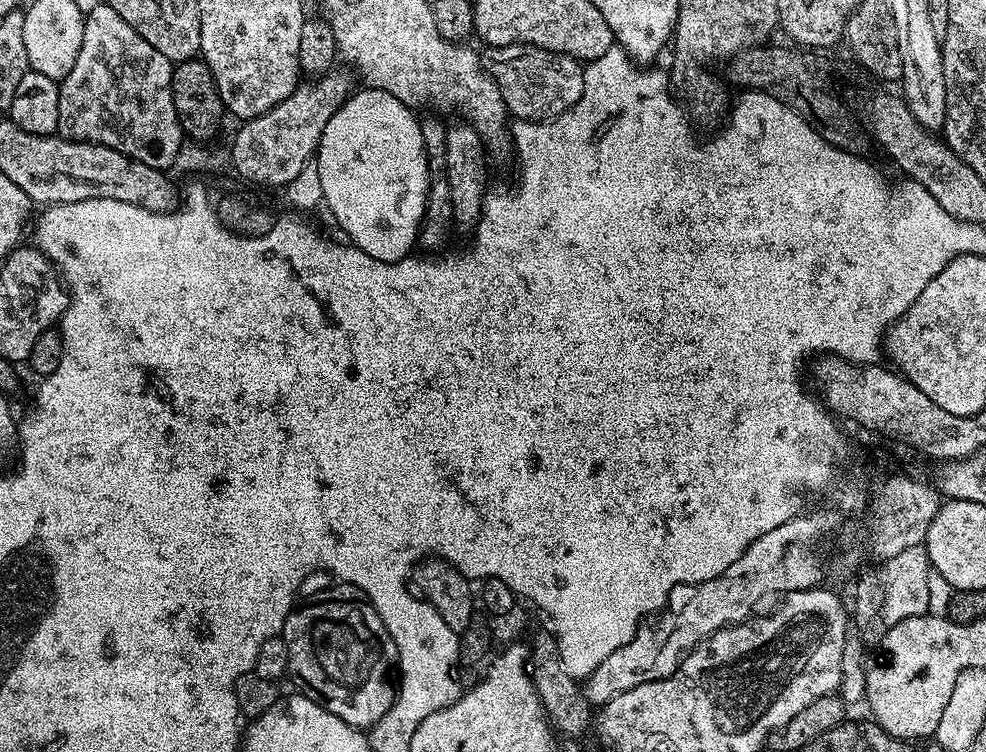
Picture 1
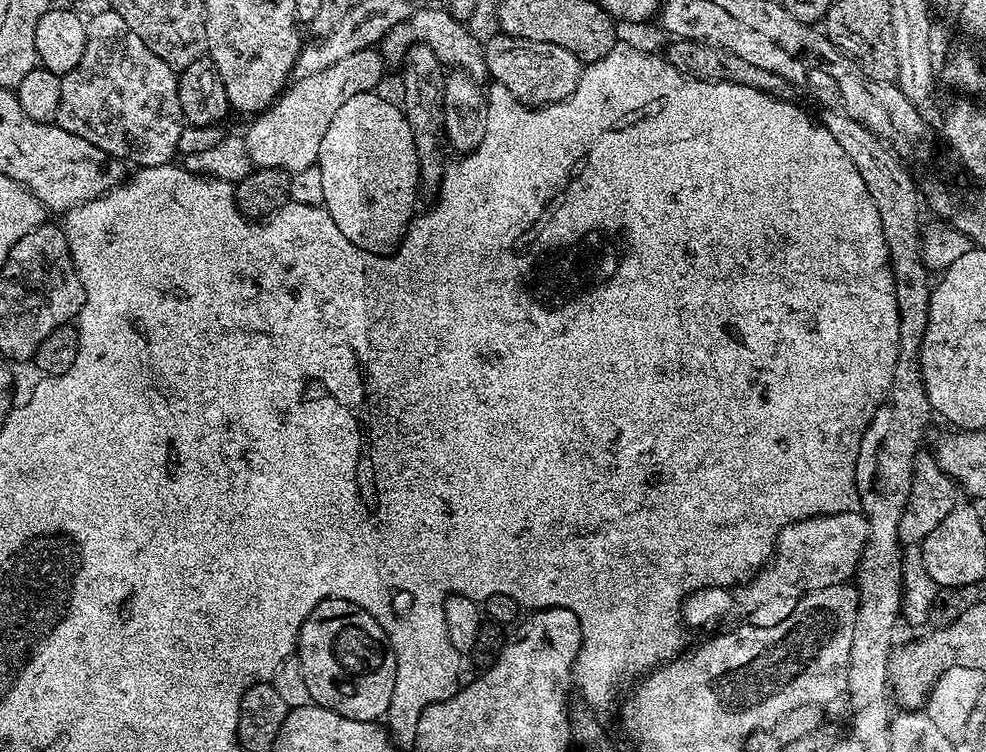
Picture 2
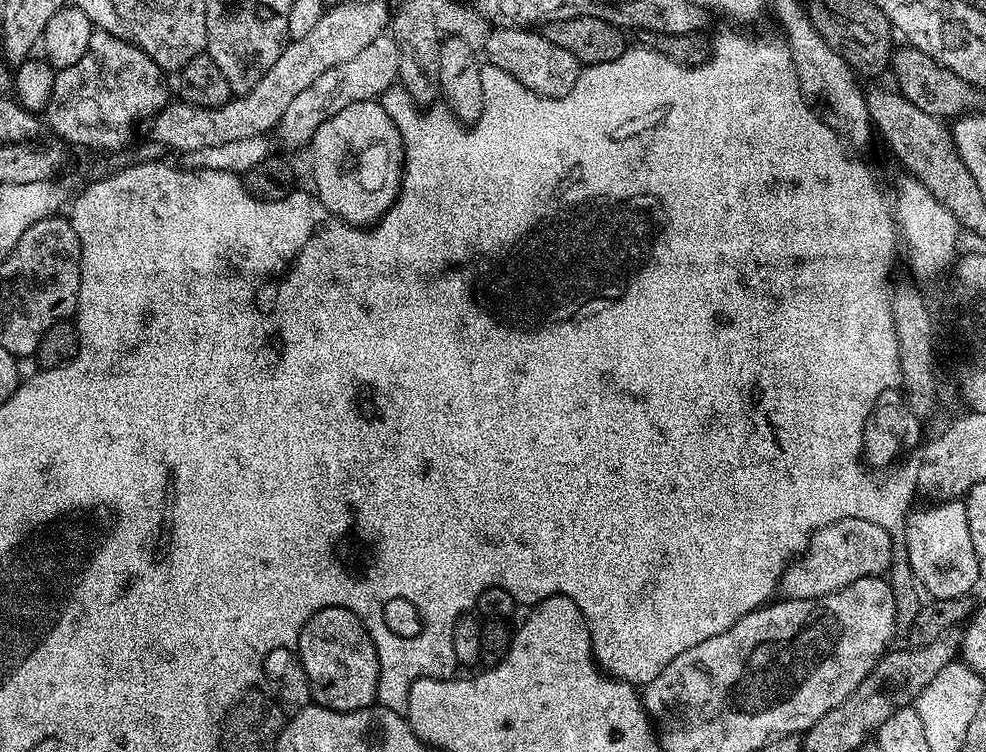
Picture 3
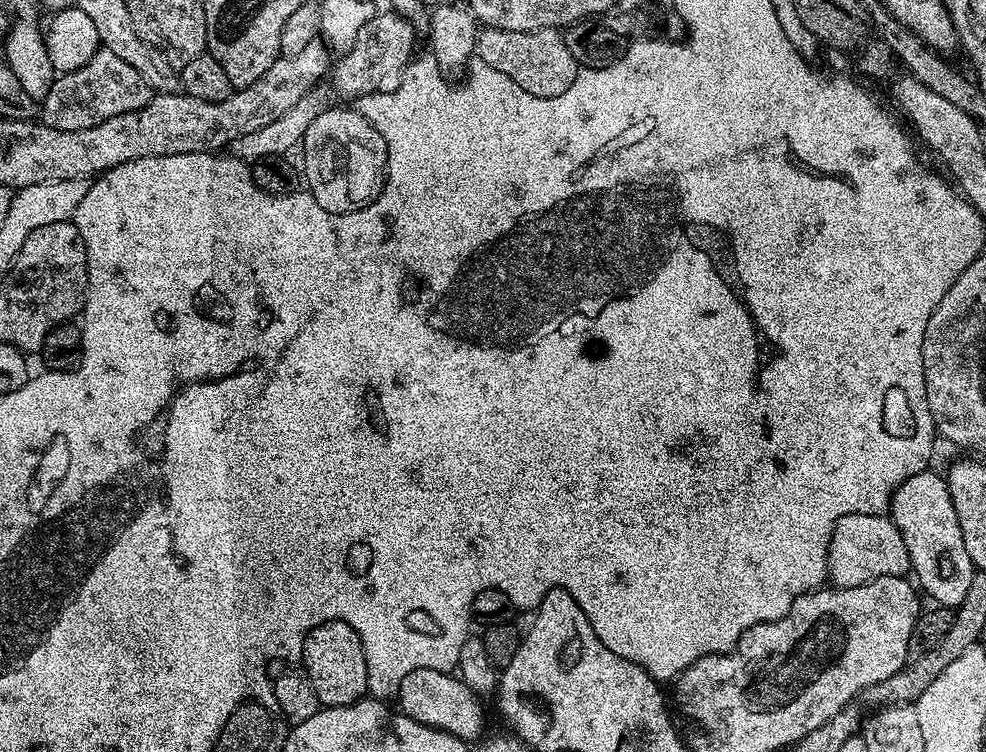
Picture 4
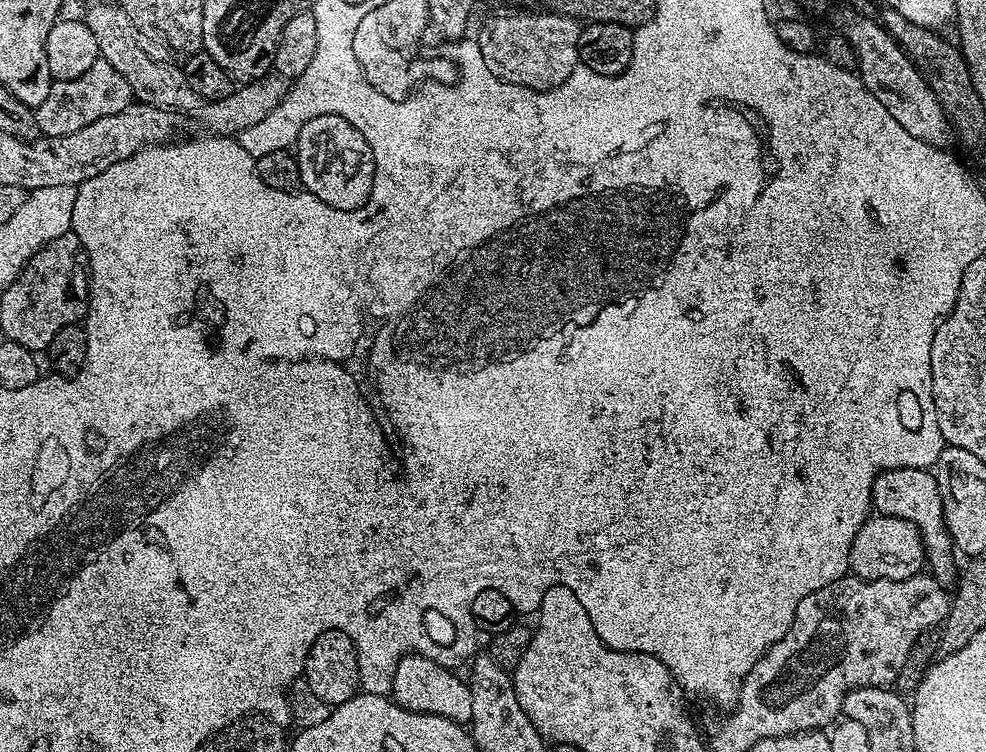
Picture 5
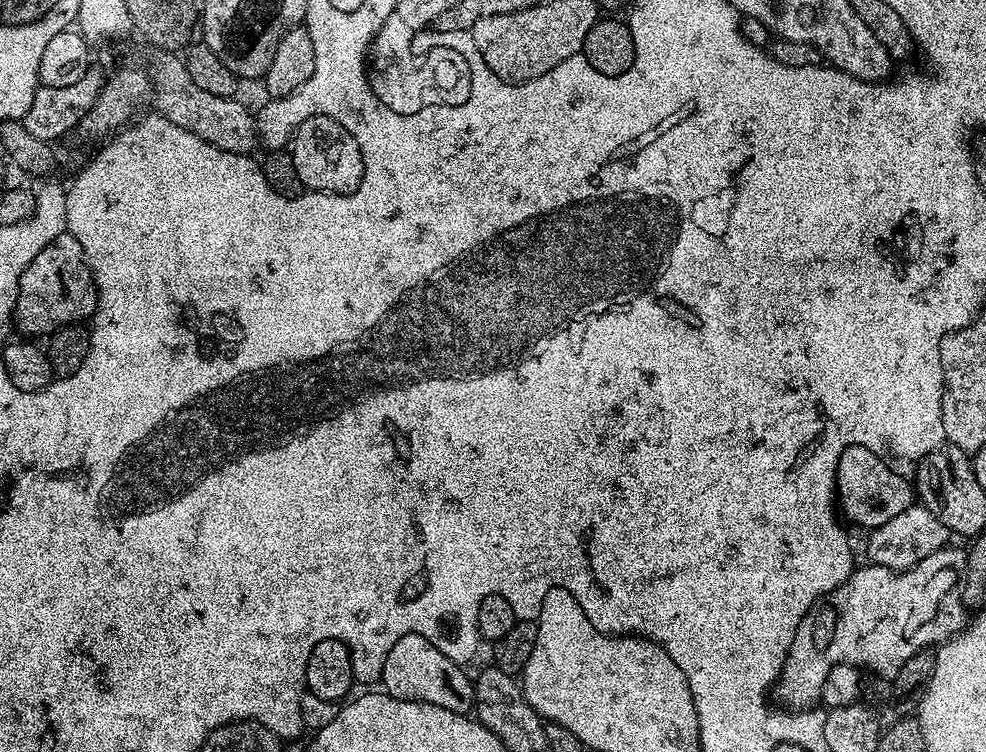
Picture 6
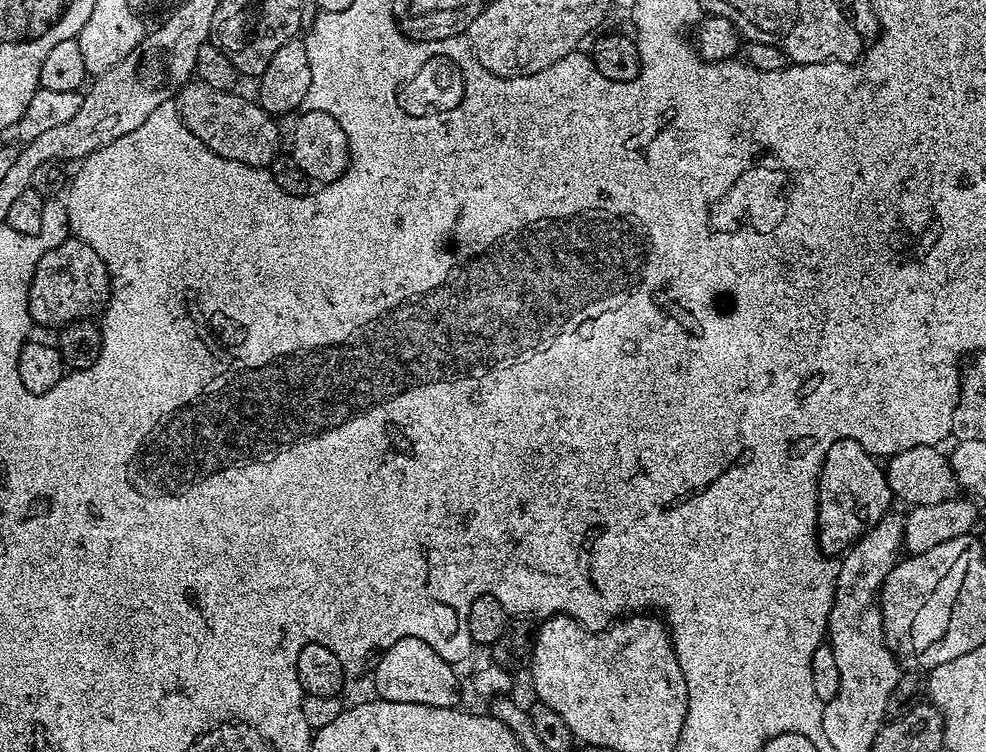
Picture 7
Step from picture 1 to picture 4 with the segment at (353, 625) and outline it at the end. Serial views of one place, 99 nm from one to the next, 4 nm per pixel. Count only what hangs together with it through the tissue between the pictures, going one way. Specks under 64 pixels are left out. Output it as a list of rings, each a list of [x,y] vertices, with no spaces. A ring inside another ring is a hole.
[[[341,620],[319,624],[308,632],[304,640],[302,668],[321,705],[329,708],[339,704],[353,704],[355,700],[365,699],[368,692],[366,654],[362,650],[362,642],[354,629]]]

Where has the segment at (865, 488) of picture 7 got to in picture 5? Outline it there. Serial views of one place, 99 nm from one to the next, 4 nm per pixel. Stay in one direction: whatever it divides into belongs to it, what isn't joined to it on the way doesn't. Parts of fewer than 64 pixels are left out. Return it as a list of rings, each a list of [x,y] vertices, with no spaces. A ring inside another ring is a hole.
[[[891,468],[879,472],[872,483],[872,507],[881,516],[897,516],[913,524],[924,537],[926,545],[926,564],[936,581],[952,586],[958,580],[956,568],[957,553],[954,551],[952,535],[944,525],[942,494],[938,490],[935,475],[926,468]]]

